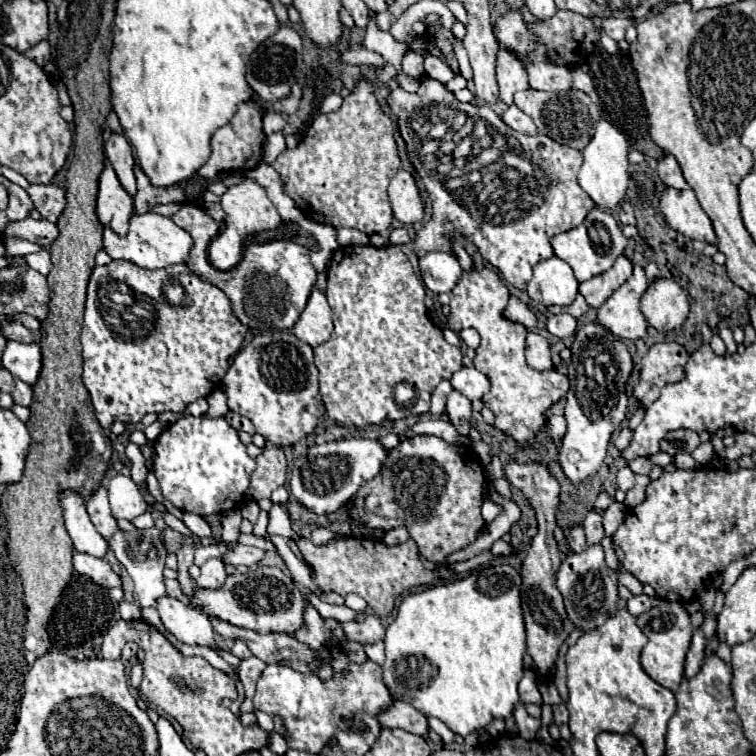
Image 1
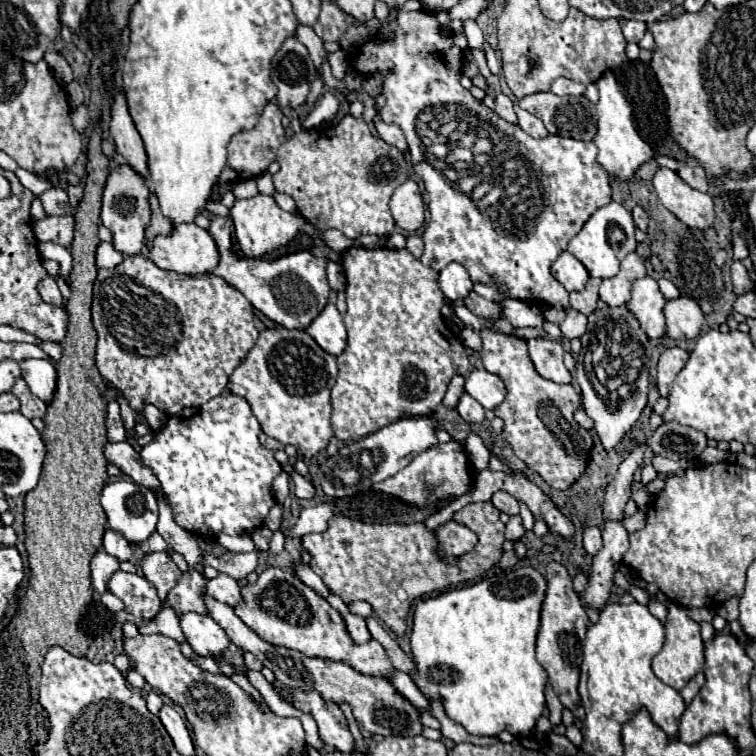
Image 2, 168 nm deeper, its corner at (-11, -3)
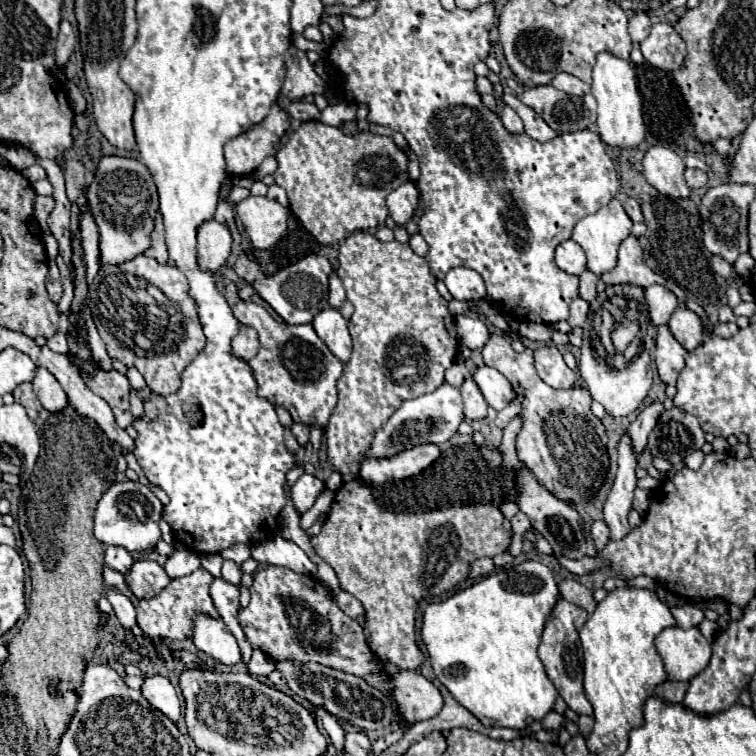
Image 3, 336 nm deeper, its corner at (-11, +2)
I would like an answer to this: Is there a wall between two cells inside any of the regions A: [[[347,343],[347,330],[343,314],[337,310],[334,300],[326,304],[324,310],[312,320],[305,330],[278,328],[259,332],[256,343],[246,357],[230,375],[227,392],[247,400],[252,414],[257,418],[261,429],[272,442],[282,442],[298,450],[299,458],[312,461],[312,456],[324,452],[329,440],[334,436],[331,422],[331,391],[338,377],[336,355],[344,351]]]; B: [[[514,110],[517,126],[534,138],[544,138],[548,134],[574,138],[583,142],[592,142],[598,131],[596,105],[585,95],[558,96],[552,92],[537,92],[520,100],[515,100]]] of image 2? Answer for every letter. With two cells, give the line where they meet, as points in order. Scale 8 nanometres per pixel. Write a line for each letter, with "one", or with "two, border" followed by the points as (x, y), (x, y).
A: two, border (305, 329), (323, 349), (334, 357)
B: two, border (515, 102), (537, 115), (549, 133)

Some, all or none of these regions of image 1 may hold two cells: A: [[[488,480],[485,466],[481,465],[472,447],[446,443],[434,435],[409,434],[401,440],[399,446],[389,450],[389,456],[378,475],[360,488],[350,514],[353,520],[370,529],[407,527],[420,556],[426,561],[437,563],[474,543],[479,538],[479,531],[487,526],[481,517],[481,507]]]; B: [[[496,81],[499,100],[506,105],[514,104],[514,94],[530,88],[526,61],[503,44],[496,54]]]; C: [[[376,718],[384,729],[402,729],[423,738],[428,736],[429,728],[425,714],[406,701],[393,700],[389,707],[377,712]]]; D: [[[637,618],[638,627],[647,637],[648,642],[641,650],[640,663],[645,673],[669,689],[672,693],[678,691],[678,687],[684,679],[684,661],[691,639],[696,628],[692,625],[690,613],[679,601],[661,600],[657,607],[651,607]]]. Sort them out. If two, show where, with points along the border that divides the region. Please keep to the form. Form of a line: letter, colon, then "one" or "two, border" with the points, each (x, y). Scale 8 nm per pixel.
A: one
B: one
C: one
D: one

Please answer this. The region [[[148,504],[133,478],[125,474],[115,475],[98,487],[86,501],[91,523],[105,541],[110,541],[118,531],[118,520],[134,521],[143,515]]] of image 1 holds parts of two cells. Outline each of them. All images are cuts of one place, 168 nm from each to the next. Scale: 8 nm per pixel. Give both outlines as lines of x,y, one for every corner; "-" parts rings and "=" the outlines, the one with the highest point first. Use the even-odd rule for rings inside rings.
125,474
115,475
105,481
111,515
116,520
134,521
148,511
148,504
133,478
=
105,485
98,487
98,491
94,492
86,501
86,509
97,532
105,541
109,542
118,531
118,520
111,515

